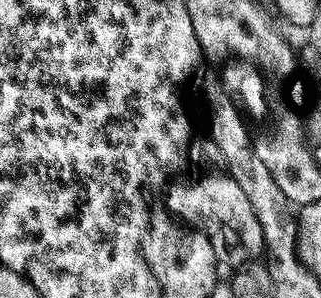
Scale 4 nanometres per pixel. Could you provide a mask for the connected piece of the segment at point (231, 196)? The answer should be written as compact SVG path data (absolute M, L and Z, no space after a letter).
M207 176L200 184L191 184L188 188L179 184L170 187L165 194L165 203L176 217L184 216L187 220L195 220L199 216L202 229L211 240L216 261L234 266L243 266L255 262L264 255L263 230L253 206L249 206L249 198L245 198L245 190L237 186L232 176Z

